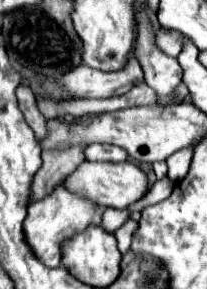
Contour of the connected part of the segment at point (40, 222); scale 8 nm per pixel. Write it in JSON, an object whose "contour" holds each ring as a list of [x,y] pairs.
{"contour":[[[59,183],[49,195],[29,205],[29,215],[25,219],[27,243],[47,267],[59,267],[63,243],[89,225],[99,225],[101,215],[103,211],[99,205],[93,205],[93,201],[85,201],[85,197],[77,197],[77,193],[69,193],[69,189],[65,189],[65,183]]]}

